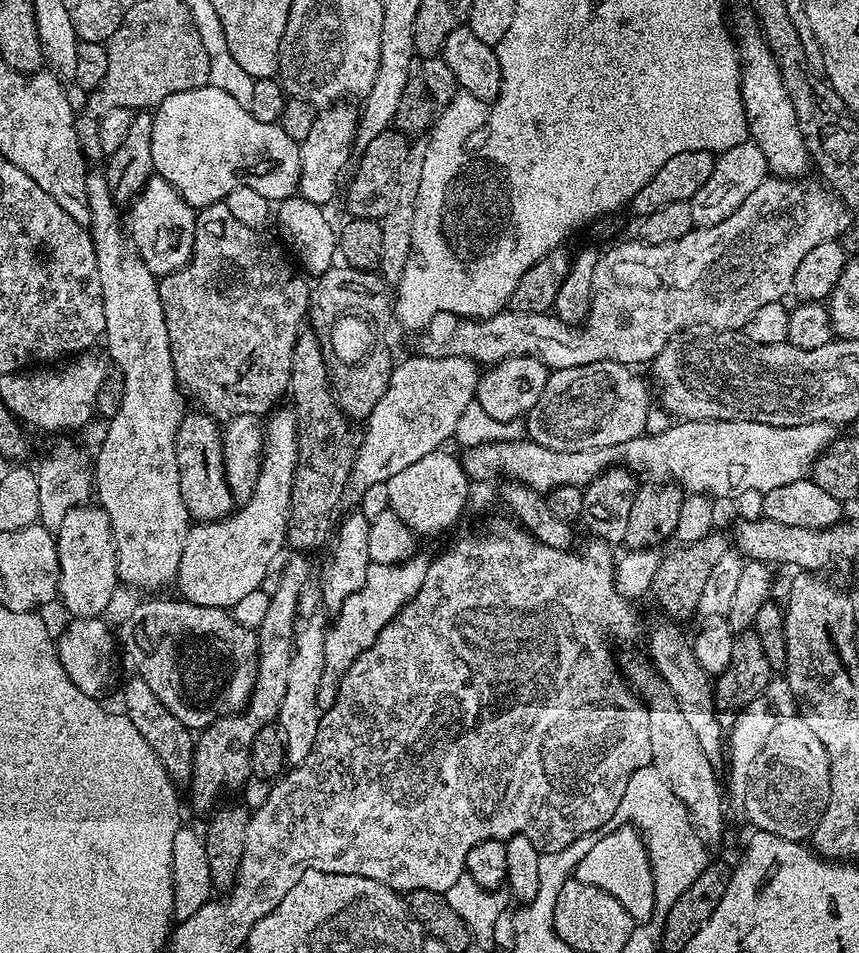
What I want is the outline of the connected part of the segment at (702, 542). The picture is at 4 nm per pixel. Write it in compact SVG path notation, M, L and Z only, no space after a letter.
M713 530L710 534L698 538L698 542L680 544L673 552L665 551L661 555L658 574L654 574L651 595L656 596L661 610L665 612L663 615L669 621L683 622L682 620L688 620L691 616L697 615L698 598L702 598L702 589L706 587L712 567L718 562L718 558L722 558L722 554L729 551L729 533L727 536L720 530Z

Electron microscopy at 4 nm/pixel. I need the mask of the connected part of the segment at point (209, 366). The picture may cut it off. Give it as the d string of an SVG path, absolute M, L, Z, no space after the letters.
M222 202L199 209L196 212L196 229L194 230L191 260L184 268L174 269L168 276L161 276L158 280L162 310L166 314L166 334L170 334L170 354L172 355L176 383L179 384L181 393L185 397L191 398L193 396L200 403L197 405L213 418L220 418L223 412L228 412L229 417L251 416L260 418L260 415L263 417L265 414L271 413L281 403L279 400L283 396L285 399L292 383L290 370L294 358L294 346L301 328L305 327L306 324L310 284L309 281L303 280L305 277L294 267L293 261L286 255L285 249L275 239L273 239L274 241L267 240L263 236L264 234L259 228L251 228L246 226L246 222L238 222L238 218L234 218L234 214L230 214L230 210Z

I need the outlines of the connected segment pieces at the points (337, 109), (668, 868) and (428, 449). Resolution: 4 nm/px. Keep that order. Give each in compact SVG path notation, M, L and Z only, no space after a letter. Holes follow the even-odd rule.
M341 102L325 107L316 117L310 129L310 134L300 145L300 183L299 195L305 200L321 206L328 206L332 195L336 192L336 183L354 156L356 142L357 109L351 108L351 103ZM324 112L324 113L322 113ZM353 152L353 156L352 156ZM352 156L352 157L351 157Z
M646 767L638 770L630 778L628 796L632 796L632 804L628 804L628 812L632 812L631 827L639 832L640 836L648 832L648 838L644 843L647 845L649 864L656 864L656 871L653 872L654 882L654 910L649 922L652 924L664 924L666 914L670 914L670 906L694 886L698 874L706 870L710 863L708 856L709 845L700 839L696 833L696 827L693 826L691 818L684 820L684 860L680 860L680 812L685 812L686 806L670 790L666 784L666 778L654 767ZM648 784L648 788L644 788Z
M432 354L436 356L412 356L409 360L404 360L395 365L390 374L390 382L386 386L386 394L382 394L382 398L378 398L378 406L374 406L374 410L367 418L366 423L362 428L362 435L360 437L360 447L356 450L356 457L352 463L350 470L350 478L348 479L348 486L346 489L347 503L352 503L352 506L360 500L360 496L367 494L371 488L387 485L390 478L394 478L394 474L398 474L401 470L406 470L406 466L411 466L413 462L418 462L418 458L426 458L426 454L443 449L447 440L451 441L456 435L456 427L458 426L458 418L462 418L462 410L473 407L474 397L476 395L476 387L482 375L481 365L476 361L471 360L468 356L458 356L455 354Z

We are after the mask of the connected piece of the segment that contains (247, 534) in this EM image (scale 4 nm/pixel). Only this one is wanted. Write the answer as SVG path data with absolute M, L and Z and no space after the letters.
M284 407L273 411L267 417L268 425L263 425L262 455L251 496L231 516L196 522L188 529L176 584L179 595L192 604L231 610L246 594L261 591L260 583L267 578L276 555L286 548L288 519L292 517L292 476L296 472L296 413Z

